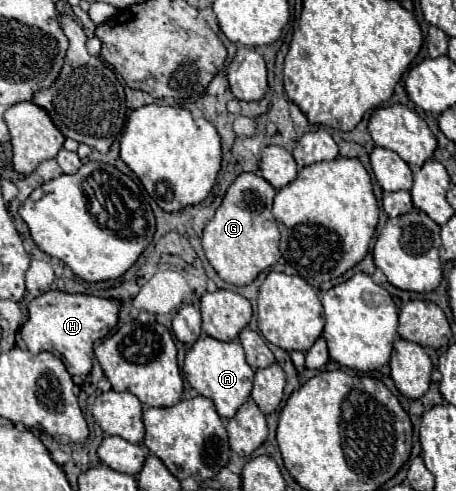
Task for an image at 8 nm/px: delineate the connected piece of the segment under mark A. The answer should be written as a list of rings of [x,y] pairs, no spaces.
[[[202,334],[194,342],[194,346],[186,352],[182,372],[184,372],[184,378],[188,380],[188,384],[196,392],[200,392],[202,396],[206,396],[214,402],[216,412],[224,420],[232,418],[236,414],[236,410],[250,398],[252,382],[254,382],[254,370],[246,362],[242,344],[238,340],[222,342],[222,340],[216,340],[216,338],[210,338],[210,336]]]

